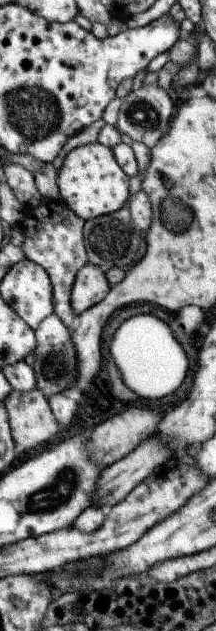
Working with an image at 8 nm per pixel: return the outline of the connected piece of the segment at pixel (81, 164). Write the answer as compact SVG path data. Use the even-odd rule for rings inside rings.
M98 142L71 149L63 157L56 176L61 202L84 221L116 213L122 208L128 201L128 184L129 179L115 162L111 148Z

